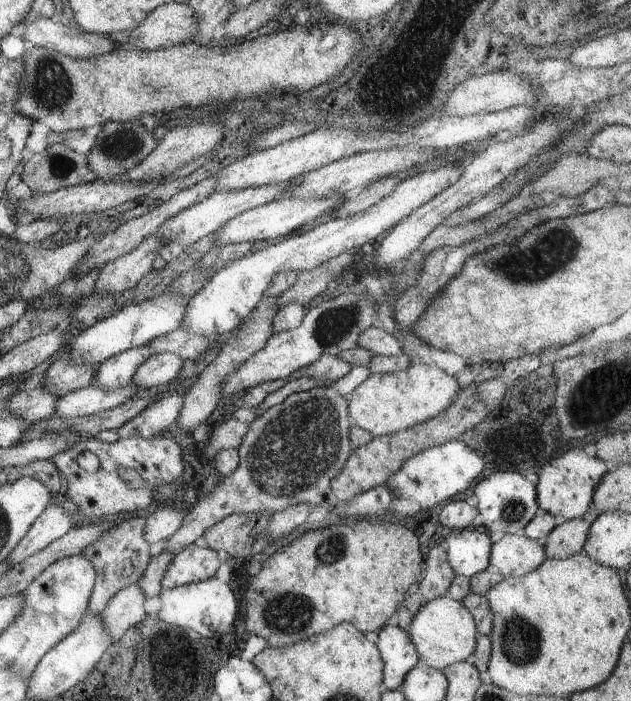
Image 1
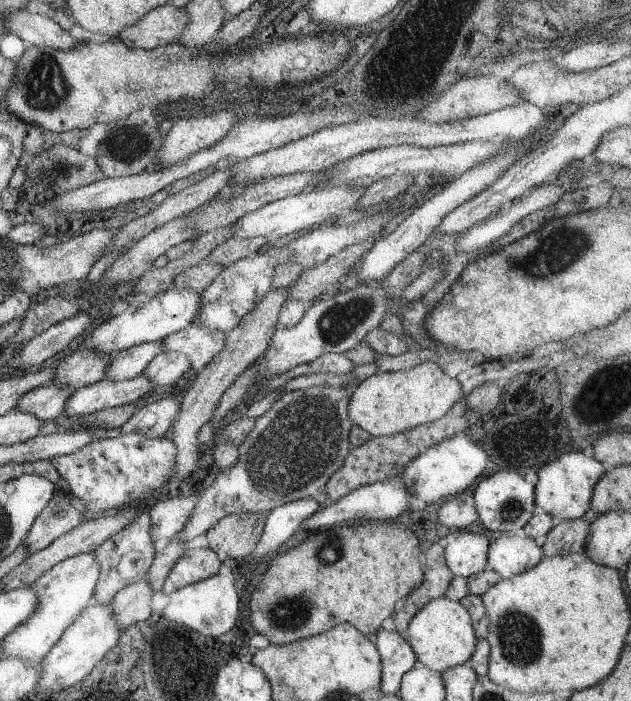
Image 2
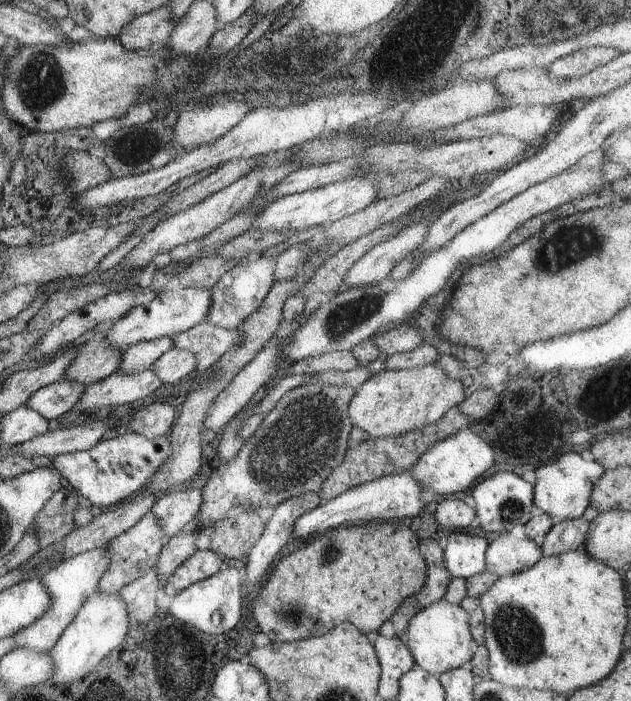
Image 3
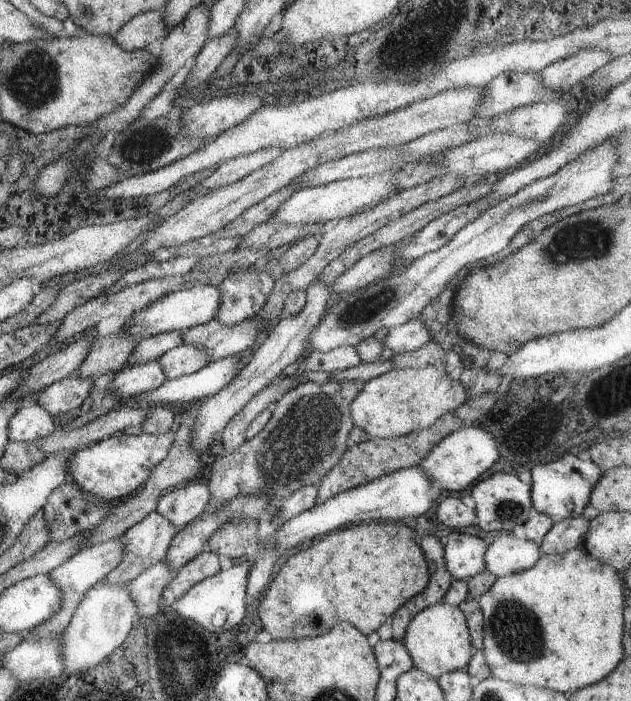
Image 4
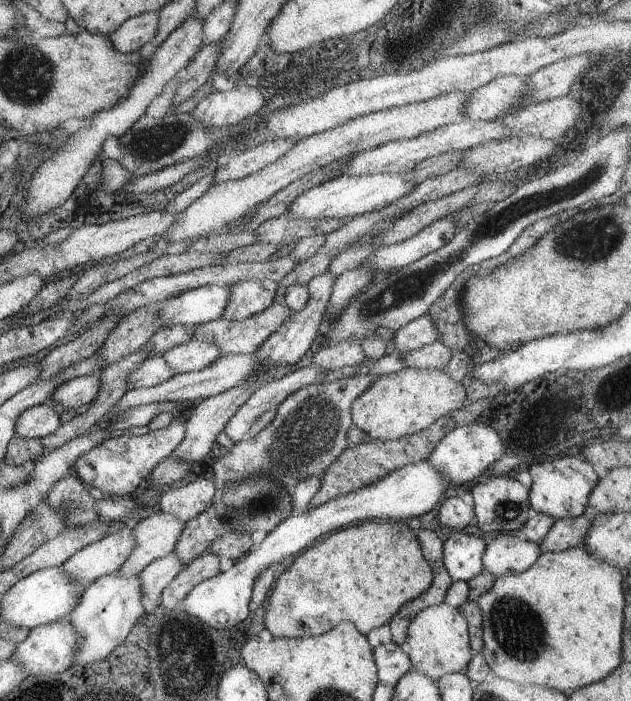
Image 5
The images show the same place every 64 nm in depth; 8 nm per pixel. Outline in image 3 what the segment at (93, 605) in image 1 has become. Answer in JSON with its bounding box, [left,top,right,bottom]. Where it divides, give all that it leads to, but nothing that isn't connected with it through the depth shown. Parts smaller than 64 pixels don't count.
[97,512,167,594]

